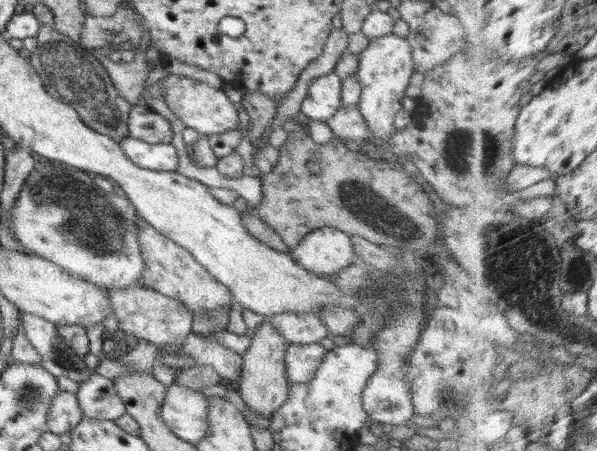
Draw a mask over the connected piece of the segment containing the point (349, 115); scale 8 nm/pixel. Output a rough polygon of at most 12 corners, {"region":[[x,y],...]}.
{"region":[[341,105],[324,122],[333,137],[364,143],[372,137],[358,106]]}

